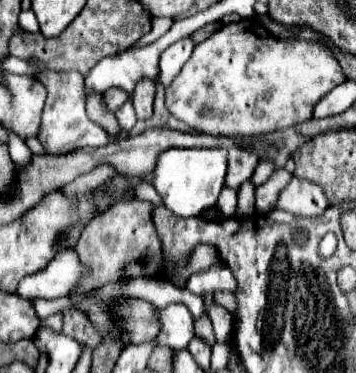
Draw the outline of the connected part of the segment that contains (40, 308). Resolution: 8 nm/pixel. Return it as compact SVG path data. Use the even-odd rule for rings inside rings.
M64 295L64 297L55 300L35 299L33 301L34 309L40 319L45 319L51 314L63 312L66 310L75 310L76 303L72 303L74 297L72 295Z

